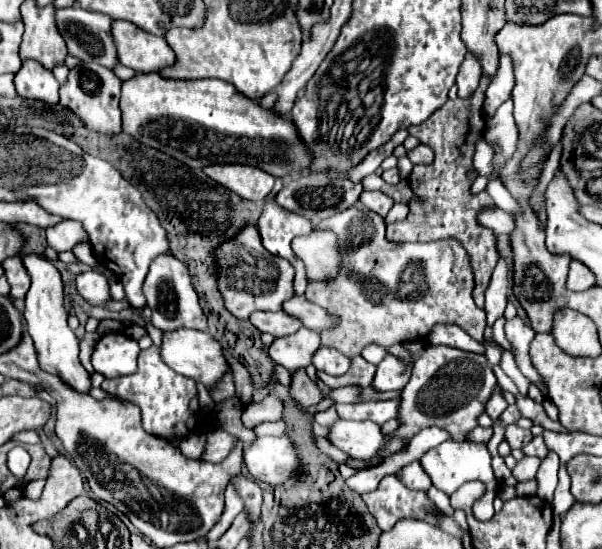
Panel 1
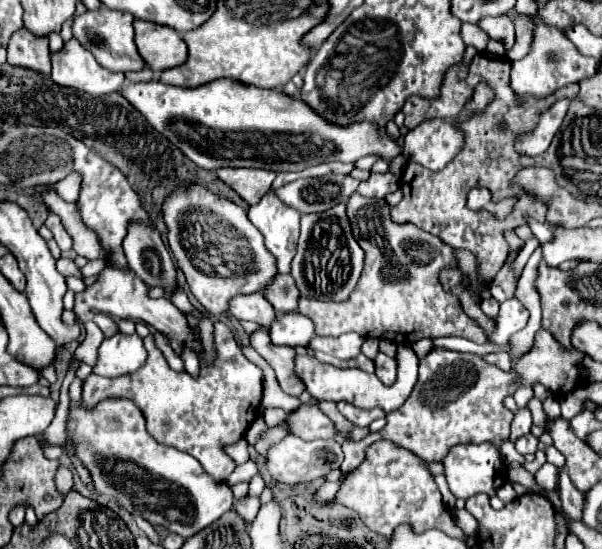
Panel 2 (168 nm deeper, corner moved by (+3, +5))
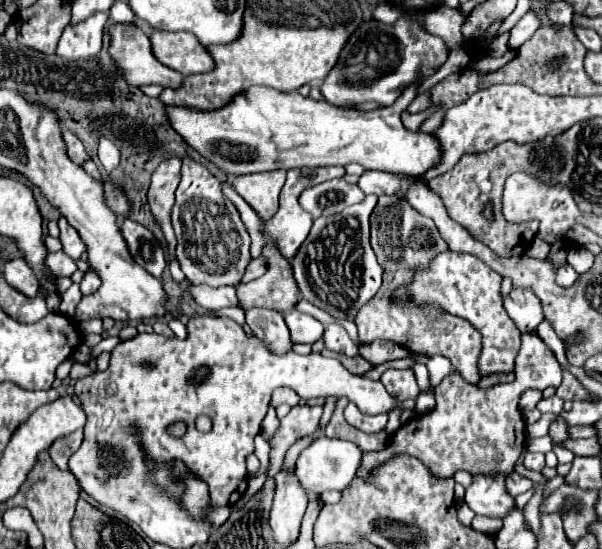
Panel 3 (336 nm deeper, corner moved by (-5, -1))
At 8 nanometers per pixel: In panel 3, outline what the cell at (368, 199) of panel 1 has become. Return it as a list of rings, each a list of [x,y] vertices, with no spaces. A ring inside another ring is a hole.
[[[368,170],[364,176],[360,176],[358,186],[362,188],[364,194],[374,194],[374,196],[394,196],[400,190],[400,178],[390,172],[378,172],[378,170]]]

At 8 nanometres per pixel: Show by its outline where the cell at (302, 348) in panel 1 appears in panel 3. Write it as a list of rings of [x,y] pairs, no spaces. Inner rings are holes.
[[[292,310],[284,314],[284,320],[288,324],[290,338],[294,344],[314,344],[324,334],[324,326],[310,314]]]

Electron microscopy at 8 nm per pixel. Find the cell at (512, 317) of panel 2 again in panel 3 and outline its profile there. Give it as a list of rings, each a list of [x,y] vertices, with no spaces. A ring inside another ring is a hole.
[[[512,290],[504,298],[504,308],[522,334],[536,330],[536,326],[544,320],[540,300],[530,290]]]

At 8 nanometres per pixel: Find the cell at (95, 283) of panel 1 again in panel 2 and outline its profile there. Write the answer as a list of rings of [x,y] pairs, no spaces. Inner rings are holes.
[[[60,258],[60,260],[56,262],[56,268],[58,268],[58,272],[60,272],[62,276],[80,276],[78,266],[76,266],[74,260],[70,260],[70,258]]]

